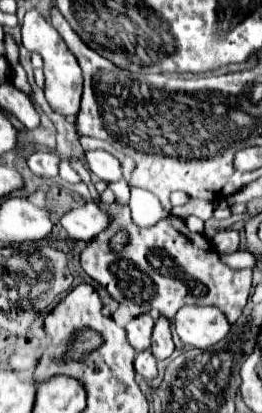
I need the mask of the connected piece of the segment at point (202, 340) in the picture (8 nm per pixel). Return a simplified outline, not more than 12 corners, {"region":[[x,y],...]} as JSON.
{"region":[[183,307],[173,327],[185,345],[219,343],[231,329],[215,307]]}

